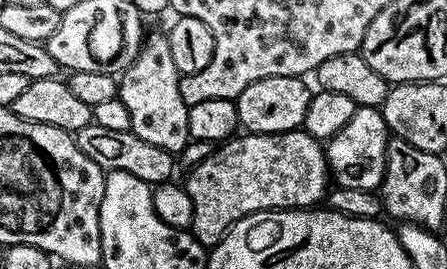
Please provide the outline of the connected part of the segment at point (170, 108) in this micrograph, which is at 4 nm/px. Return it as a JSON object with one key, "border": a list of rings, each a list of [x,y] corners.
{"border":[[[149,33],[144,40],[144,47],[138,56],[118,78],[118,97],[126,104],[130,112],[132,131],[158,148],[166,148],[174,156],[186,148],[188,137],[188,105],[182,100],[180,91],[181,75],[174,68],[174,59],[170,57],[170,44],[167,33]]]}

